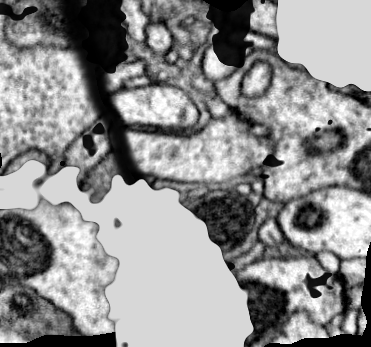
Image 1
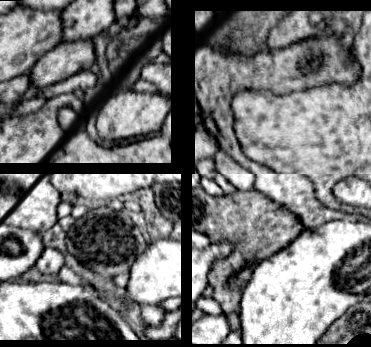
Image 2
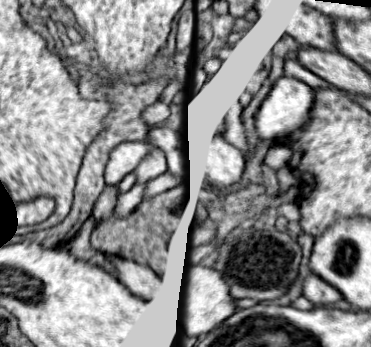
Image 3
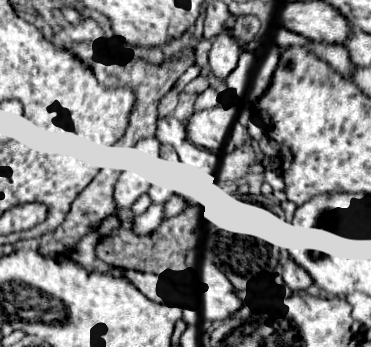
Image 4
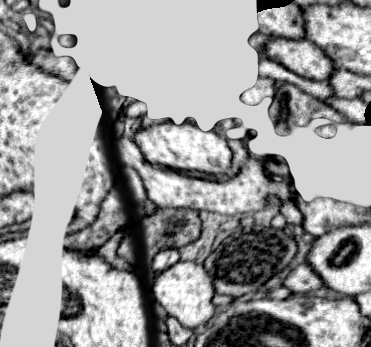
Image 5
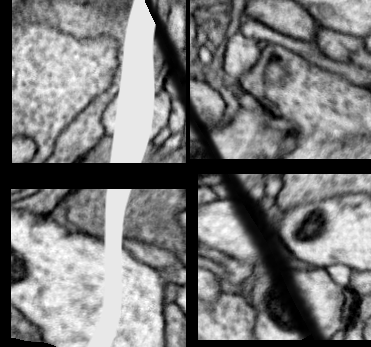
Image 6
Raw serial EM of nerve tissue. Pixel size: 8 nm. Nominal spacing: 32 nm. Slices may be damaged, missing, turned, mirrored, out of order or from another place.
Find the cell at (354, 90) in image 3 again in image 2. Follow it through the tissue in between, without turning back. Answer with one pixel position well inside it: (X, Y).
(66, 59)

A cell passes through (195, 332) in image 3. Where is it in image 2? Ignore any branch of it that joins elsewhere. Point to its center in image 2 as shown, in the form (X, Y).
(166, 270)

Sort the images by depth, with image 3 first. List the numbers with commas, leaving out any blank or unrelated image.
3, 4, 5, 6, 2, 1

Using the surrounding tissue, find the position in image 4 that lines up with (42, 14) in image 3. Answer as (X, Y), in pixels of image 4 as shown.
(33, 3)

